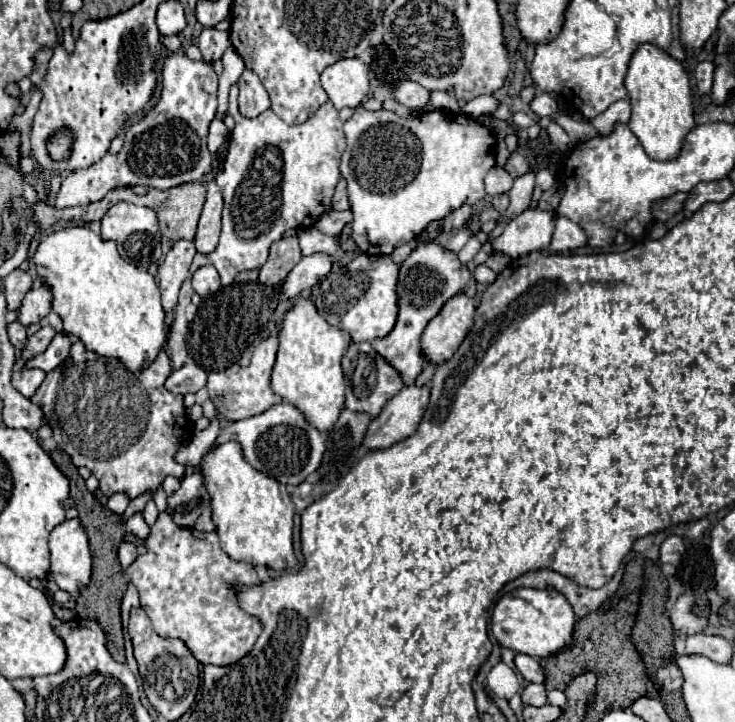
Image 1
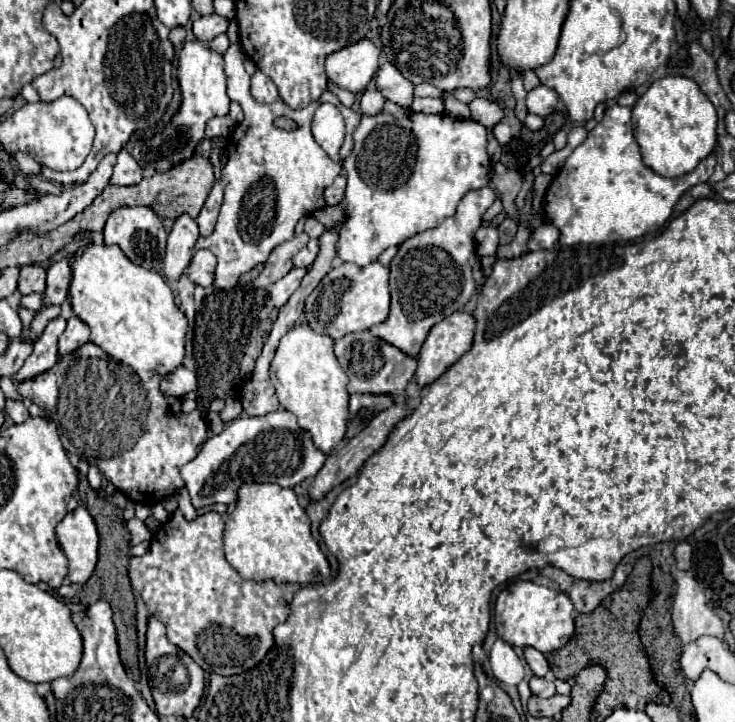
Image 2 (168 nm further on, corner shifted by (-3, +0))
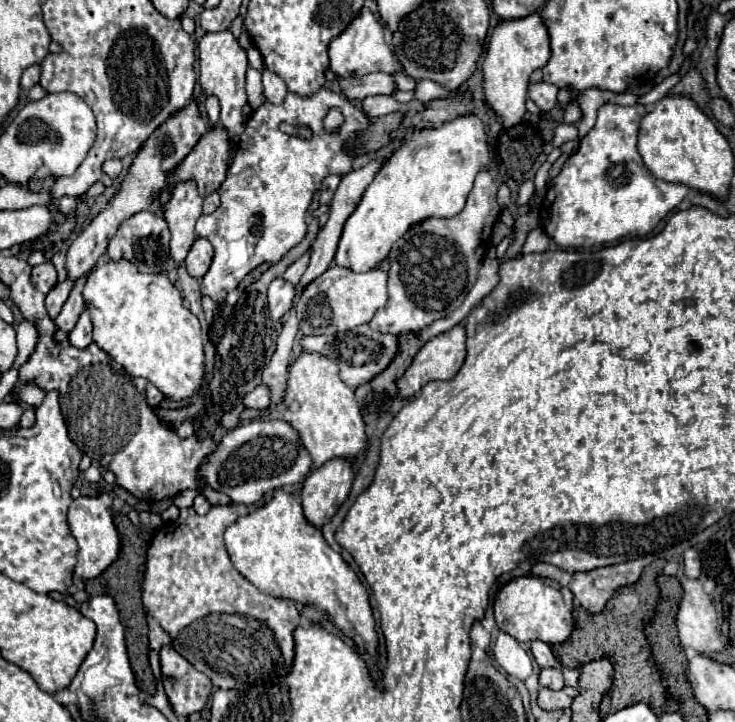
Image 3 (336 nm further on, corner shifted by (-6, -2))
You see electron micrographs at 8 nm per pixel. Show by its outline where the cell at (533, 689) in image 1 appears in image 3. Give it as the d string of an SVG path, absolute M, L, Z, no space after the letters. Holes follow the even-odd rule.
M553 667L543 669L541 675L539 675L539 683L541 683L543 687L561 689L561 687L563 687L563 673L561 673L561 669L553 669Z

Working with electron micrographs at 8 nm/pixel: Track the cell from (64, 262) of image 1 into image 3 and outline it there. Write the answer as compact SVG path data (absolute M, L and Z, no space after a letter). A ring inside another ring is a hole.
M109 261L97 265L83 289L83 297L93 321L93 341L115 359L129 375L143 377L151 385L155 385L167 399L181 401L193 397L203 385L205 375L205 355L203 355L203 339L199 319L183 307L181 293L165 275L147 275L137 271L137 267L129 261Z

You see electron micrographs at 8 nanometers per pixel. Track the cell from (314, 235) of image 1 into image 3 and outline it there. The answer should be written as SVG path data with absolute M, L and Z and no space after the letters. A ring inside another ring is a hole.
M307 251L303 257L299 257L299 259L297 259L293 265L289 265L287 271L283 273L283 279L287 279L293 287L299 285L301 275L305 273L305 269L307 269L307 265L309 265L309 255L311 255L311 251Z

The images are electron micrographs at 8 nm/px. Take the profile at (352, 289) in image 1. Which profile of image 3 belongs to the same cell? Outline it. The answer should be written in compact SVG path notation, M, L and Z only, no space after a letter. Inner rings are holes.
M331 265L319 279L311 281L295 301L299 329L303 335L327 335L337 331L349 331L363 323L369 323L377 309L387 303L387 273L373 269L367 273L355 273Z

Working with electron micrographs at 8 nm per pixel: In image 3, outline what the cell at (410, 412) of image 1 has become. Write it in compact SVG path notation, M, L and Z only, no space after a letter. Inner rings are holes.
M331 459L305 477L301 505L305 519L313 527L321 529L339 511L351 491L353 477L351 463L343 459Z

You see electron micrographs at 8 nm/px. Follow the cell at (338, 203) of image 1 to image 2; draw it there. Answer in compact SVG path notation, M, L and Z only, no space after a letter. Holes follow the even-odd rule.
M340 175L340 177L324 191L326 205L340 205L340 203L344 201L344 189L346 189L346 177Z

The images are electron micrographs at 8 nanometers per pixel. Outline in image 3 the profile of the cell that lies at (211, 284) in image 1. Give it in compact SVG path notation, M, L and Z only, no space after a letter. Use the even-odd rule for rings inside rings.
M203 237L195 239L195 243L191 245L189 255L185 259L189 275L201 279L207 273L207 267L211 265L211 259L213 259L213 247L211 247L211 243L207 239L203 239Z

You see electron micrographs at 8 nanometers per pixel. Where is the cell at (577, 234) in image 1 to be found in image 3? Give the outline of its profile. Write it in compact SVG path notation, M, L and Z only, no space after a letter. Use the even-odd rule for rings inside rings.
M537 227L529 233L527 243L523 245L521 253L543 253L543 251L549 249L549 243L551 243L551 239L545 235L545 231Z

